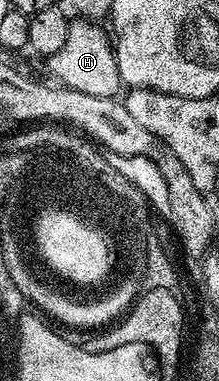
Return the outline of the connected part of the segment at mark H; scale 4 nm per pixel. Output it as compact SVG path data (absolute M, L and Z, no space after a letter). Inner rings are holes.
M77 18L69 25L67 42L63 50L48 57L49 72L58 85L85 94L98 95L99 98L116 97L122 91L121 75L117 65L117 54L110 33L100 28L101 24ZM119 91L119 92L117 92Z

